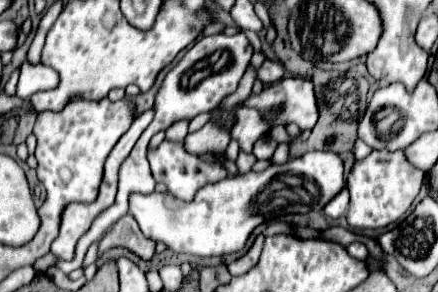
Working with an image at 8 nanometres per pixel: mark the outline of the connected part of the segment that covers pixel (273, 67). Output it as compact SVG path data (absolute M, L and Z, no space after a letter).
M264 61L264 65L256 73L258 73L258 79L262 83L272 85L272 83L276 83L276 81L280 81L284 77L286 69L280 63L276 63L276 61Z

